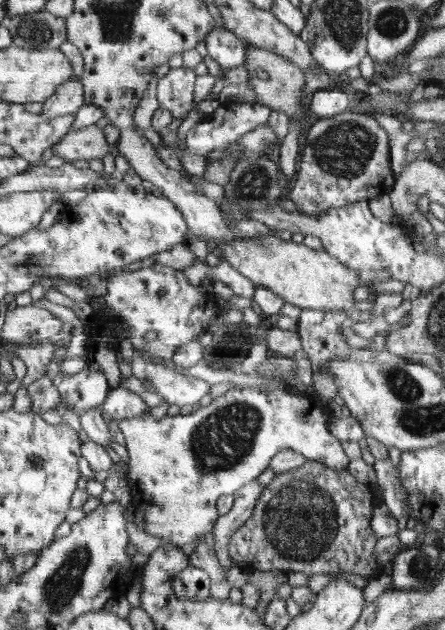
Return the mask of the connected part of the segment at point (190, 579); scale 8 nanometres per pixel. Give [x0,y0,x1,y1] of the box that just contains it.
[172,564,210,600]

